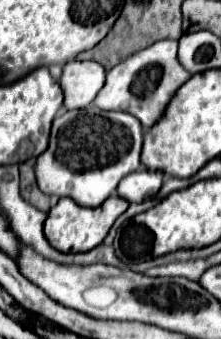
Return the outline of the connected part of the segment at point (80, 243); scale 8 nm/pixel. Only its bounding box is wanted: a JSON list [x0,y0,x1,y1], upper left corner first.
[43,195,129,253]

